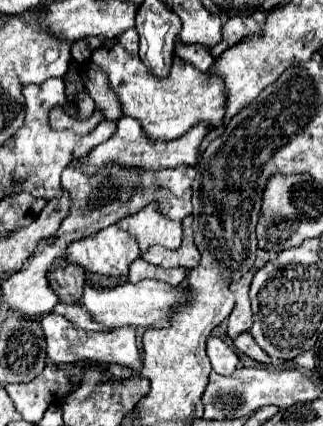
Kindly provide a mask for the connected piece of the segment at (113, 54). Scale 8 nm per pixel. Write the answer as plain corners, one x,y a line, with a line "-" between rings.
135,28
122,33
112,47
102,45
92,53
90,63
102,67
110,77
110,87
118,93
124,115
140,119
144,131
154,141
170,141
184,135
194,123
206,121
212,127
224,123
226,89
224,81
208,71
200,71
180,57
174,57
172,73
166,79
156,79
142,67
138,54
139,36

